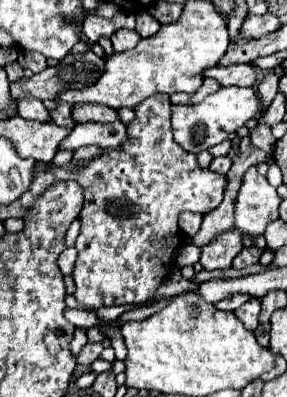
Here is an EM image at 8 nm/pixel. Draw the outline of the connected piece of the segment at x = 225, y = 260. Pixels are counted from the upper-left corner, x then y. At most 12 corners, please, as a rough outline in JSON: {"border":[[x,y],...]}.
{"border":[[240,229],[202,247],[206,271],[232,267],[242,249]]}

